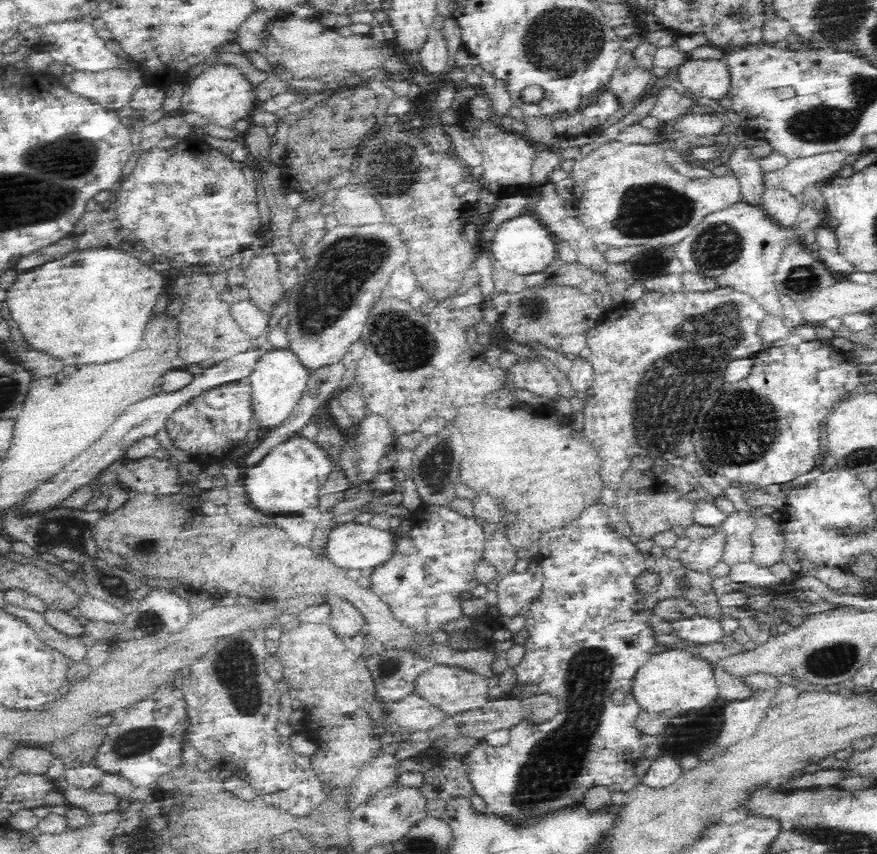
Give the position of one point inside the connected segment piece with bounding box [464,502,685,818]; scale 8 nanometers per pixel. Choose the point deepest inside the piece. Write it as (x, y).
(588, 633)

